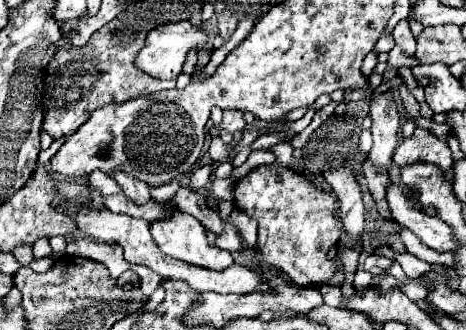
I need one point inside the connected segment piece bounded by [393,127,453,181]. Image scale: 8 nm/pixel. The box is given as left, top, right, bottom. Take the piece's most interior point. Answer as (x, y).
(422, 147)

